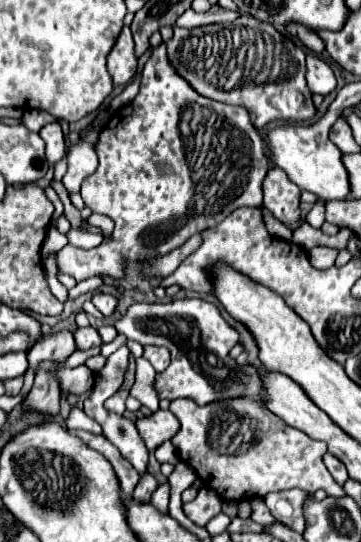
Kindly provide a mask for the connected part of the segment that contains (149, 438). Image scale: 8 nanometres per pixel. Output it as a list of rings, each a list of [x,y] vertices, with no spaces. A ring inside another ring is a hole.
[[[158,410],[148,418],[136,420],[138,432],[142,434],[150,452],[154,452],[162,442],[170,440],[178,432],[178,418],[168,410]]]

